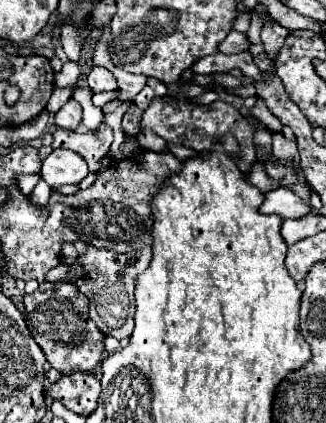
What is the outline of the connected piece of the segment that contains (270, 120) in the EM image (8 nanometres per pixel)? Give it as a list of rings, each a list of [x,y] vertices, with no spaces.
[[[255,97],[255,99],[257,99],[257,101],[255,101],[255,105],[251,107],[251,115],[257,117],[261,123],[265,123],[265,125],[269,127],[269,131],[281,131],[281,129],[283,129],[281,121],[269,111],[269,107],[263,103],[261,97]]]

